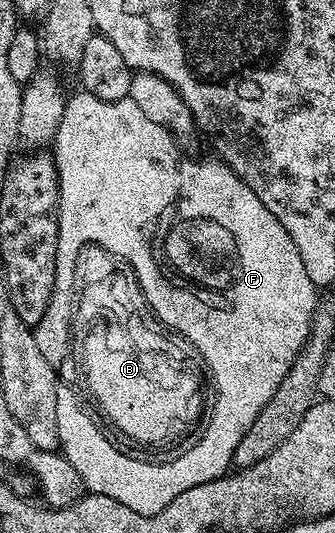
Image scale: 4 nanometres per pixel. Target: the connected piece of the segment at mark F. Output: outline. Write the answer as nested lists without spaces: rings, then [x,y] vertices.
[[[81,91],[75,93],[75,97],[71,96],[66,102],[64,115],[60,119],[60,127],[52,142],[52,156],[58,168],[56,283],[52,291],[52,299],[48,303],[48,311],[44,311],[44,319],[40,319],[40,323],[33,326],[33,331],[36,335],[36,343],[44,354],[44,359],[48,359],[51,365],[55,367],[61,366],[68,348],[68,305],[67,302],[66,305],[62,302],[62,289],[67,288],[66,281],[70,277],[70,265],[74,261],[74,252],[78,251],[78,244],[81,241],[102,241],[102,247],[110,245],[110,249],[118,249],[118,255],[125,255],[130,257],[130,261],[134,261],[136,277],[142,277],[142,282],[137,286],[143,301],[152,303],[152,307],[158,309],[158,313],[162,313],[162,317],[166,317],[166,321],[170,321],[170,325],[178,325],[178,329],[182,329],[182,333],[190,333],[190,337],[194,337],[194,341],[198,341],[198,349],[201,353],[206,353],[207,359],[210,360],[210,378],[214,381],[216,394],[214,410],[210,416],[210,421],[206,424],[202,438],[192,447],[188,447],[188,451],[184,451],[184,455],[180,455],[176,459],[155,463],[153,461],[141,461],[128,456],[126,453],[121,453],[98,430],[98,425],[87,410],[76,407],[75,402],[70,399],[67,401],[59,399],[56,403],[56,427],[58,428],[60,452],[63,457],[68,459],[68,463],[72,463],[72,467],[76,467],[76,475],[80,475],[83,486],[89,492],[103,493],[108,495],[108,499],[116,499],[116,503],[124,503],[124,507],[136,511],[136,515],[156,515],[160,511],[164,511],[168,507],[168,503],[172,503],[172,499],[176,499],[176,495],[180,495],[180,491],[188,491],[188,487],[197,487],[200,483],[208,483],[217,477],[226,476],[231,468],[234,452],[237,444],[241,441],[241,437],[248,431],[248,427],[255,422],[261,409],[280,386],[281,380],[288,375],[290,365],[306,344],[316,306],[316,298],[314,299],[316,290],[312,279],[308,279],[308,271],[304,271],[304,262],[300,259],[300,251],[296,251],[296,243],[292,243],[292,235],[288,235],[288,231],[284,231],[284,227],[280,227],[280,219],[276,219],[276,215],[272,215],[272,211],[268,211],[268,207],[264,207],[264,203],[260,203],[256,191],[252,191],[252,187],[248,187],[248,183],[239,179],[229,167],[217,159],[197,161],[196,158],[181,153],[178,150],[179,142],[174,134],[164,127],[160,127],[160,123],[152,123],[152,119],[148,119],[148,115],[144,115],[144,111],[140,111],[140,107],[136,107],[134,101],[129,99],[105,101],[104,99],[96,99],[96,95],[91,93]]]

